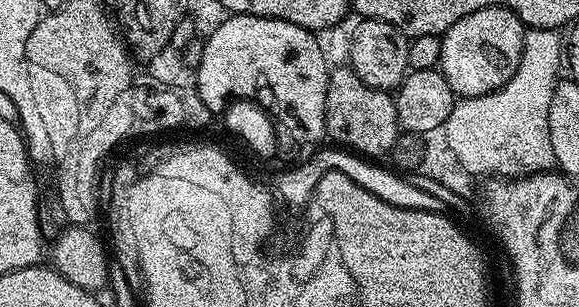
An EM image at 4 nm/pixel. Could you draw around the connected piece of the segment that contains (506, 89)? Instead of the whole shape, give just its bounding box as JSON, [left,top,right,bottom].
[443,28,563,179]

